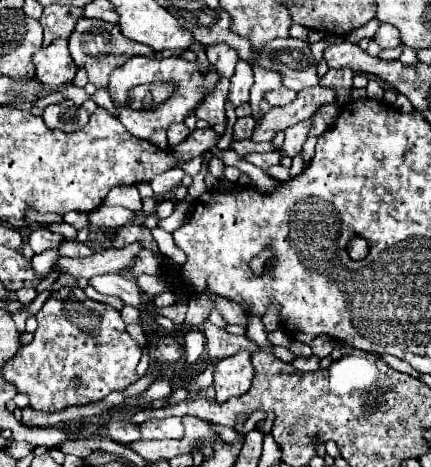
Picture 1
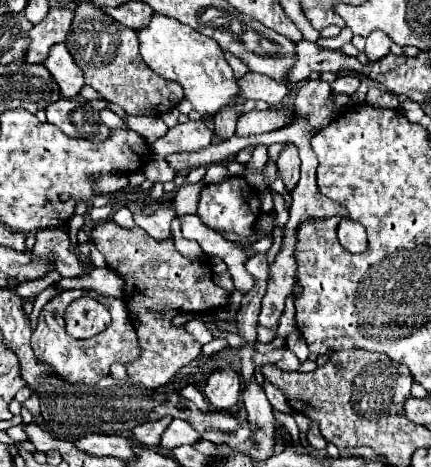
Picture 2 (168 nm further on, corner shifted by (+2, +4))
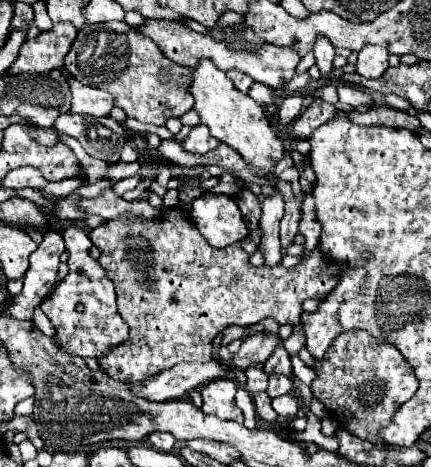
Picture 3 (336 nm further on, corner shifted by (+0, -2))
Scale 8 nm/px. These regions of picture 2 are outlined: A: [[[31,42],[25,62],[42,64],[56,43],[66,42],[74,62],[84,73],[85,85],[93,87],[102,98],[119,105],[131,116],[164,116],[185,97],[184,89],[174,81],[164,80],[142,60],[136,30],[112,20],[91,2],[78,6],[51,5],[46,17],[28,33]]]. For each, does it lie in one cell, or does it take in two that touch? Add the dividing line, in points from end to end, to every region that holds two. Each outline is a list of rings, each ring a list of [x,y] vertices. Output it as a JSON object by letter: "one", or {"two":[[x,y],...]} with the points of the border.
{"A":{"two":[[74,7],[74,14],[66,33],[65,41]]}}

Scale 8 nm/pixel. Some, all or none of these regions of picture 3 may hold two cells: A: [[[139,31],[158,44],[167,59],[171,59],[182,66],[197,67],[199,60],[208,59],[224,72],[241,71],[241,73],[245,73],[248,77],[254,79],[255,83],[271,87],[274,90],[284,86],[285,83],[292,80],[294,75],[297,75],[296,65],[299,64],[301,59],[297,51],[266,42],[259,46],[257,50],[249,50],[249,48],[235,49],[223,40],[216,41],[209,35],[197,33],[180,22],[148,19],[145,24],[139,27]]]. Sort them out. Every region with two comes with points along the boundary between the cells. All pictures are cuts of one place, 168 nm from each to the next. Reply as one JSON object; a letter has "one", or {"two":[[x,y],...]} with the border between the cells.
{"A":"one"}

